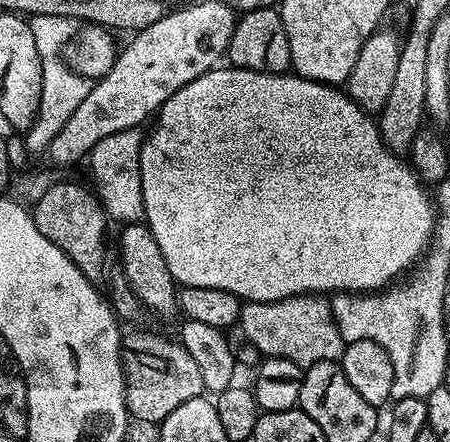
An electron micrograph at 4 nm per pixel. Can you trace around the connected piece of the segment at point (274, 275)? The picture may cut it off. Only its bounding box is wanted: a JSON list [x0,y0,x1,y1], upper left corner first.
[140,67,434,302]

